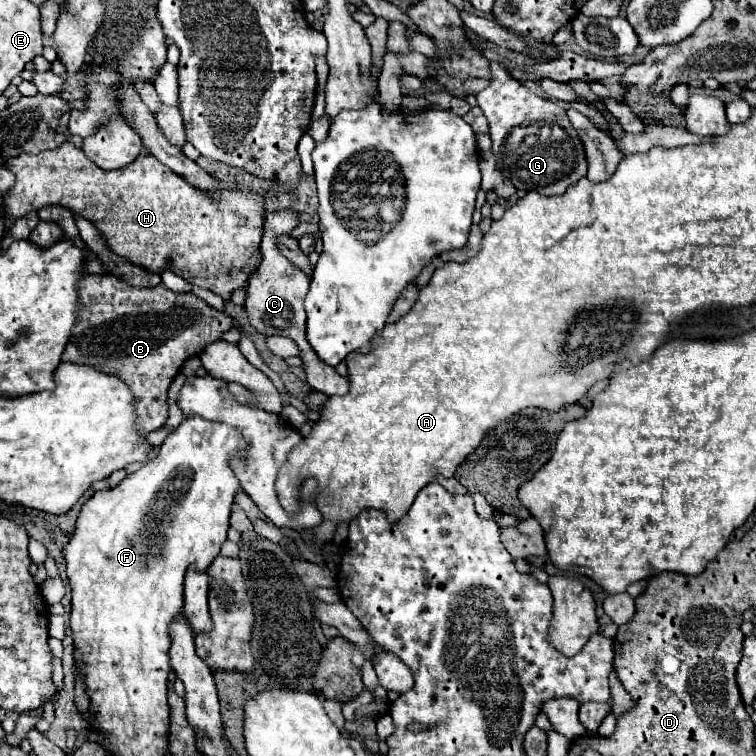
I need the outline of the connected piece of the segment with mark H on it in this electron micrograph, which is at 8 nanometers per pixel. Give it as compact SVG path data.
M71 140L63 142L63 144L61 144L59 148L55 148L55 150L43 150L43 152L39 152L39 154L25 154L25 152L23 152L23 154L19 154L19 156L15 156L15 158L9 158L9 160L7 160L7 166L9 166L9 168L15 172L15 176L17 176L15 186L13 186L13 188L5 194L5 198L3 198L7 222L13 222L15 218L25 216L25 214L29 214L31 210L41 210L43 206L49 206L49 204L61 204L61 206L69 208L71 212L77 212L79 216L91 220L91 222L103 232L103 236L105 236L109 248L111 248L113 252L117 252L119 256L125 256L127 260L131 260L131 262L135 262L135 264L147 268L149 272L161 272L161 270L167 266L167 268L171 268L175 274L179 274L181 278L189 280L191 284L197 284L197 286L201 286L201 288L207 288L207 290L219 294L225 302L231 300L231 294L233 294L235 290L247 286L249 276L251 276L253 270L257 270L257 266L261 264L261 248L259 248L259 242L261 242L261 234L263 234L263 206L265 206L265 198L263 198L261 194L257 194L255 190L247 188L245 184L227 186L225 182L221 182L223 188L219 190L219 198L211 198L211 196L205 194L201 188L191 186L181 174L175 174L175 172L171 172L171 170L165 170L165 164L161 164L157 158L153 158L153 154L143 154L143 152L141 152L141 154L139 154L131 164L127 164L125 168L119 168L119 170L103 170L103 168L99 168L95 162L91 162L91 160L85 156L85 152L83 152L81 148L77 148Z

